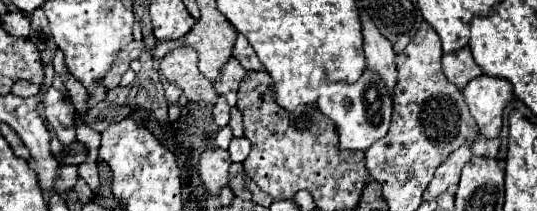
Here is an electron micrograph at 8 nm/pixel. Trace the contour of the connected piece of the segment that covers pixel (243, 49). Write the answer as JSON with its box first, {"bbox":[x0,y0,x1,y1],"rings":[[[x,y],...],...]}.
{"bbox":[233,34,261,70],"rings":[[[237,34],[235,46],[233,46],[233,56],[241,62],[241,66],[245,70],[261,70],[261,62],[259,62],[255,50],[249,46],[249,42],[243,34]]]}

